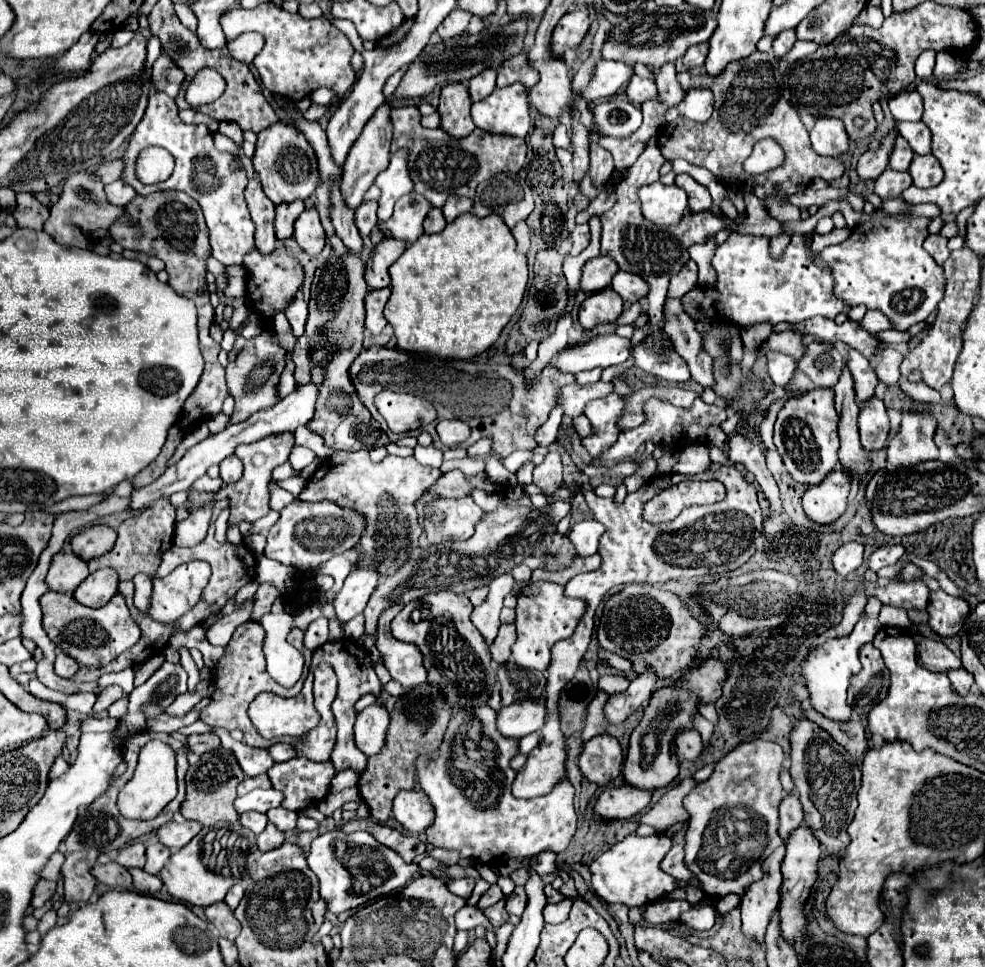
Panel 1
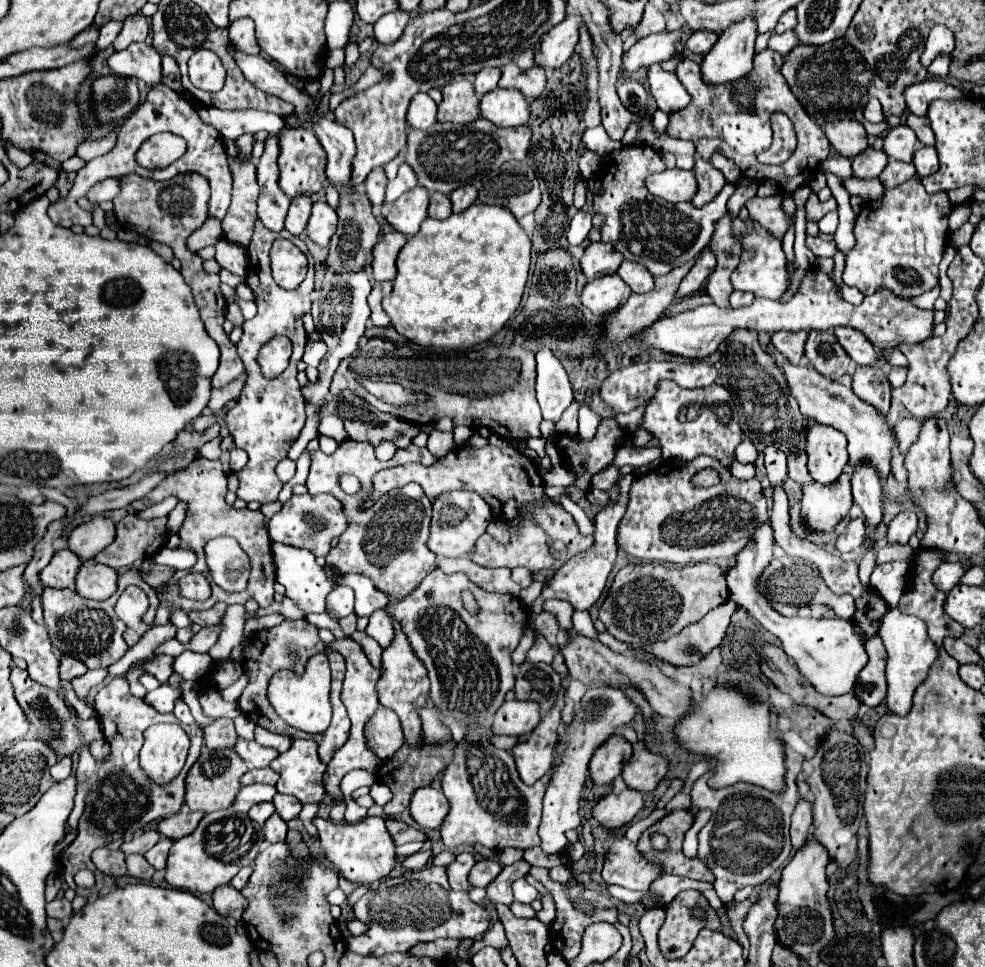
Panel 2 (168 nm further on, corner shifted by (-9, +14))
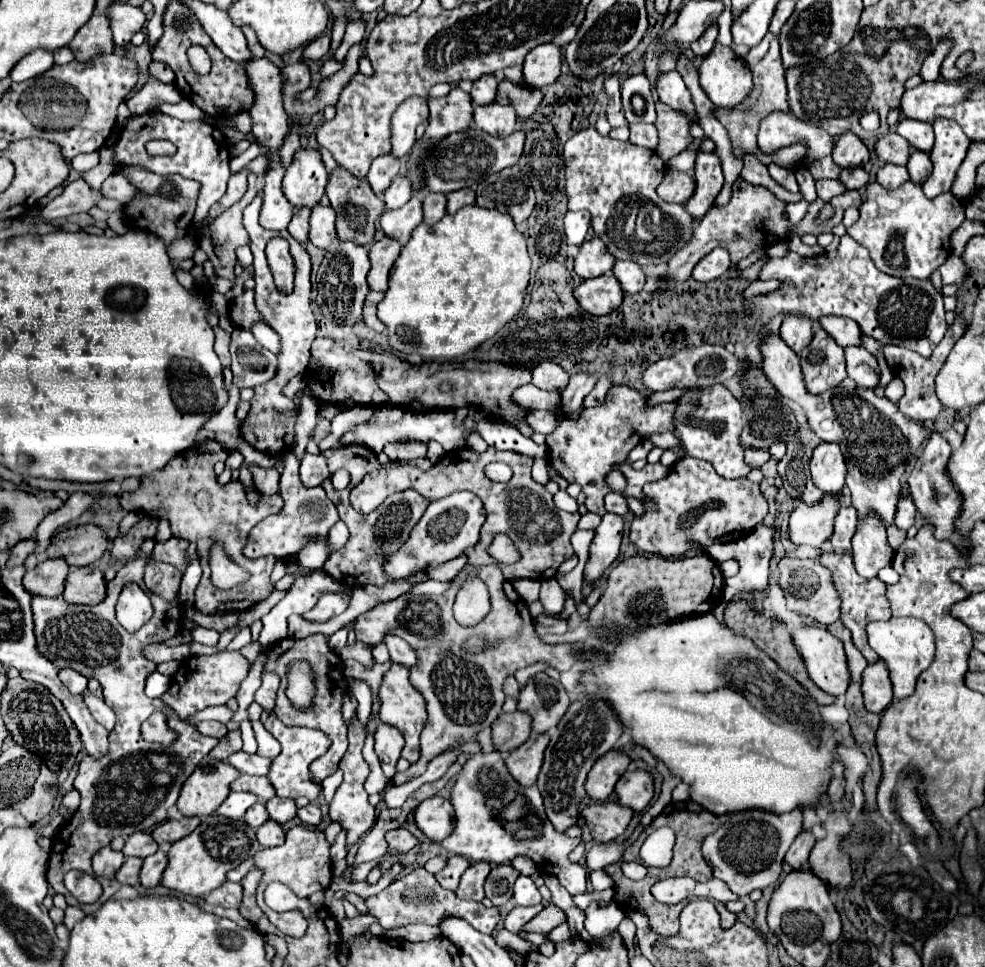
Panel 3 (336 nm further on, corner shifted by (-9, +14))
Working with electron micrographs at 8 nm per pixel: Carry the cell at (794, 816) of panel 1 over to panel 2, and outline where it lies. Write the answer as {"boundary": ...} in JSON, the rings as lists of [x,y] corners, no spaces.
{"boundary":[[[800,800],[798,808],[794,810],[792,826],[790,826],[792,848],[794,850],[800,850],[808,842],[808,838],[810,838],[810,826],[812,826],[812,808],[810,808],[810,802]]]}

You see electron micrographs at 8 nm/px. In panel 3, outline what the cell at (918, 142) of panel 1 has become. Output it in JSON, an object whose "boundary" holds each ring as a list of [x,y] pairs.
{"boundary":[[[902,118],[898,122],[896,132],[900,136],[904,136],[912,144],[912,148],[922,150],[922,152],[930,152],[932,144],[934,144],[934,132],[932,132],[930,122],[916,122],[916,120]]]}

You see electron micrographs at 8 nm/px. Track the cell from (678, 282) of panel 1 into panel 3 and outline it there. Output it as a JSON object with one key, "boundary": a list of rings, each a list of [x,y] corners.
{"boundary":[[[716,248],[712,250],[710,254],[706,254],[696,266],[694,266],[694,272],[692,272],[692,278],[698,280],[698,282],[708,282],[708,280],[714,280],[718,276],[722,276],[728,268],[730,268],[730,256],[724,248]]]}

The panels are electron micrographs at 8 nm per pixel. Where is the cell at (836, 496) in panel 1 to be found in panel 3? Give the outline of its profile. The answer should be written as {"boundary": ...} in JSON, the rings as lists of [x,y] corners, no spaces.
{"boundary":[[[824,496],[816,504],[798,502],[790,514],[790,540],[794,544],[808,544],[820,548],[834,532],[834,516],[840,508],[840,496]]]}

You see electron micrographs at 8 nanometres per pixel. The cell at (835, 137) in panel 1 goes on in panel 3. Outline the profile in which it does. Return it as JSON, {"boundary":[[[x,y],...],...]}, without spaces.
{"boundary":[[[850,132],[842,134],[834,144],[834,162],[840,168],[862,166],[868,162],[868,158],[870,158],[870,154],[868,154],[868,148],[864,146],[864,142]]]}

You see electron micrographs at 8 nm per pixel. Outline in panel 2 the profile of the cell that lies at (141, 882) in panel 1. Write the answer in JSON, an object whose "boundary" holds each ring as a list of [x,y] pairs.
{"boundary":[[[140,854],[126,856],[126,866],[128,866],[128,876],[132,876],[140,882],[150,882],[150,878],[154,874],[154,868],[150,868],[146,858],[140,856]]]}

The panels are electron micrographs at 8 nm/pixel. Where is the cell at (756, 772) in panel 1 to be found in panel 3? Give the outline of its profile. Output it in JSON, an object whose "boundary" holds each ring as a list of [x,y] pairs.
{"boundary":[[[794,808],[788,814],[774,814],[762,810],[732,812],[730,820],[722,824],[716,832],[704,838],[702,854],[712,866],[714,876],[724,880],[728,888],[740,898],[756,888],[766,888],[774,884],[782,872],[782,860],[798,832],[802,830],[802,810]]]}

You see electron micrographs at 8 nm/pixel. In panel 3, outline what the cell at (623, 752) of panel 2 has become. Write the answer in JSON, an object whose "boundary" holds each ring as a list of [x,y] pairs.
{"boundary":[[[622,750],[606,752],[602,760],[594,762],[594,768],[588,774],[588,780],[586,780],[588,796],[592,800],[606,800],[612,794],[618,778],[626,772],[628,764],[630,764],[630,756],[626,752]]]}

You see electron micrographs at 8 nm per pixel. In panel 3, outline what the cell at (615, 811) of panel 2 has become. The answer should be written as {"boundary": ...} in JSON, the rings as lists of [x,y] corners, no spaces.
{"boundary":[[[592,802],[582,808],[582,818],[594,840],[612,842],[628,828],[634,812],[620,802]]]}

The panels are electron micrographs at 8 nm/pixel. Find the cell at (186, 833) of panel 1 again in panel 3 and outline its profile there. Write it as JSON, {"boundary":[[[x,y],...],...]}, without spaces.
{"boundary":[[[198,816],[180,818],[180,820],[166,820],[166,822],[162,822],[158,828],[154,828],[152,838],[154,838],[158,844],[172,844],[172,842],[188,836],[198,824],[200,824]]]}

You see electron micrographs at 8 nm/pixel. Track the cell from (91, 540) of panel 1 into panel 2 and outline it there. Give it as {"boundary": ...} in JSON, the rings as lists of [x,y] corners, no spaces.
{"boundary":[[[96,516],[80,526],[76,526],[68,534],[68,548],[84,562],[102,552],[108,544],[112,544],[116,536],[114,522],[110,518]]]}

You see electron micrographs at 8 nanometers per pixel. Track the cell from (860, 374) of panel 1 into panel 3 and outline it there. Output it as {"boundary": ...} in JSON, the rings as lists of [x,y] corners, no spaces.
{"boundary":[[[826,316],[820,320],[822,328],[838,342],[838,346],[862,346],[862,330],[858,324],[850,318],[838,318],[838,316]]]}

